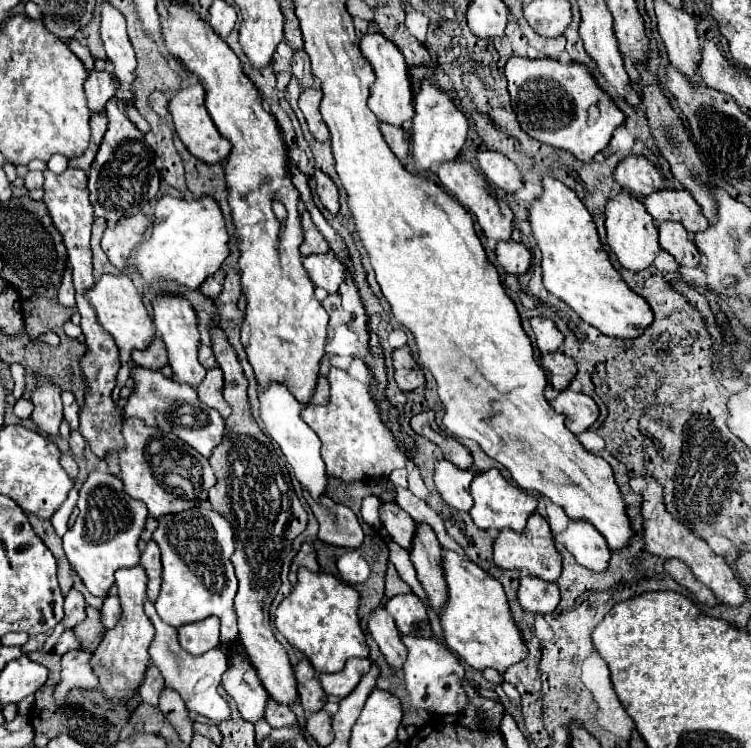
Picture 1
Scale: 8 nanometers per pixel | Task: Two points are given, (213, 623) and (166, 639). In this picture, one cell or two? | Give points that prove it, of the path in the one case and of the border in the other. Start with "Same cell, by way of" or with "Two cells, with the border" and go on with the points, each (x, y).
Two cells, with the border (177, 627), (178, 642), (181, 649), (184, 649), (186, 652), (200, 655), (217, 647)

